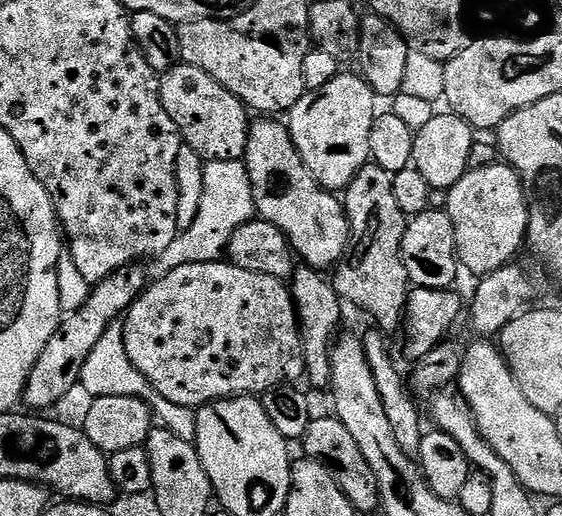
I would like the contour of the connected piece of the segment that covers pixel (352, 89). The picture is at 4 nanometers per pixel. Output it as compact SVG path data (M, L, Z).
M338 75L335 79L331 79L331 83L327 83L327 87L305 92L289 110L287 114L289 134L293 136L293 142L307 167L307 171L311 171L313 178L324 189L345 191L356 179L359 170L370 160L369 136L375 116L373 101L375 101L375 94L372 87L365 81L364 76L345 77L345 75Z

